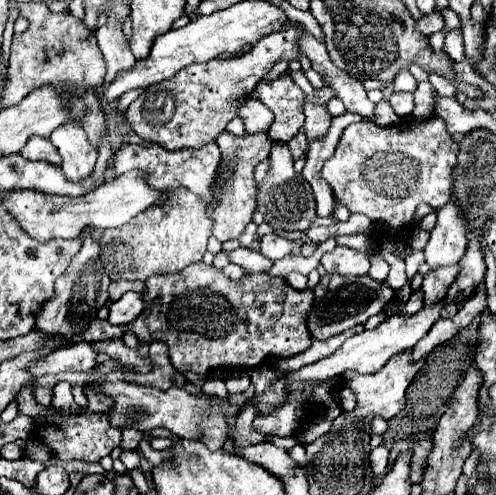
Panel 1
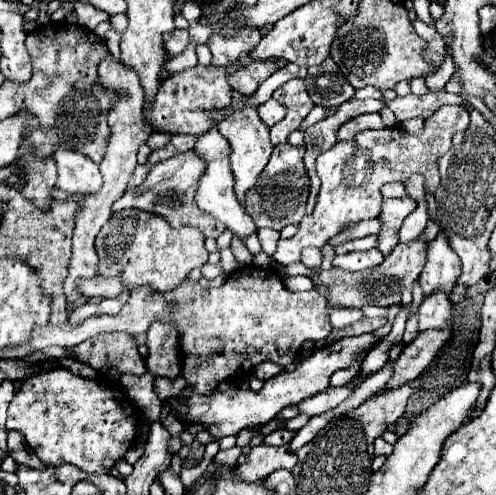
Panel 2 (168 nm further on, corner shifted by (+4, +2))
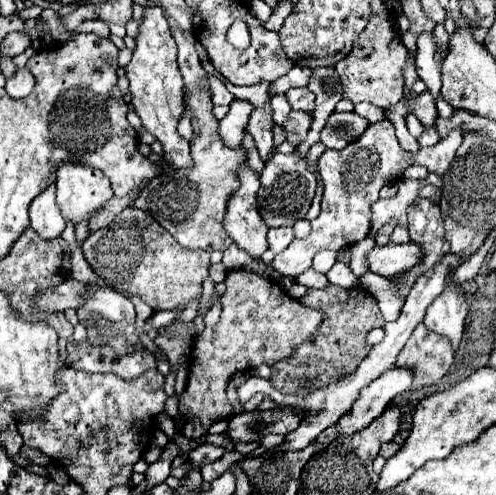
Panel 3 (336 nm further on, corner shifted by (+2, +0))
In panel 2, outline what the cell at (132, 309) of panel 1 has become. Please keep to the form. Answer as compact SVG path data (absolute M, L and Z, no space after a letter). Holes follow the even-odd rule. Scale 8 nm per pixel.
M124 290L120 296L112 298L112 300L100 300L98 304L98 314L118 314L122 310L122 306L126 304L128 300L128 290Z

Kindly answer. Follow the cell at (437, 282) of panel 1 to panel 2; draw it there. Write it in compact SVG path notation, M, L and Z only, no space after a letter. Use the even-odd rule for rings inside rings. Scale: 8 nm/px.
M432 294L424 298L418 310L418 332L424 330L448 330L452 326L452 304L444 294Z

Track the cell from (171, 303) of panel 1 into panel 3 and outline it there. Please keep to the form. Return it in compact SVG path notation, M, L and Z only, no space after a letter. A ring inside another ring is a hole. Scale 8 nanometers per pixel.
M230 270L226 274L226 292L220 298L220 304L222 312L218 324L212 328L206 326L194 340L188 386L178 396L182 412L186 414L186 424L182 426L186 438L204 436L214 422L232 414L224 390L226 382L236 372L262 364L274 366L278 360L290 358L298 346L314 338L314 332L318 332L326 318L324 312L290 298L278 282L248 270Z

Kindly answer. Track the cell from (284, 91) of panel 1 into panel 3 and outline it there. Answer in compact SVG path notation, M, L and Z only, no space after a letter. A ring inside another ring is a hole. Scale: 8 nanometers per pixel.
M292 88L286 92L286 98L288 98L292 110L314 112L314 94L308 88Z

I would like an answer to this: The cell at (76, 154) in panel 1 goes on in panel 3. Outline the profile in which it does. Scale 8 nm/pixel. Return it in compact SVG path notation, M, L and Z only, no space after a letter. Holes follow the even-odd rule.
M72 162L58 168L56 188L56 204L72 224L94 214L114 196L108 178L98 168Z

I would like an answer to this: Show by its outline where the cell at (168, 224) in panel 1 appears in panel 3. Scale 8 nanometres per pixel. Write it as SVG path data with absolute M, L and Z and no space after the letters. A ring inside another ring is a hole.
M124 208L112 224L92 232L82 242L82 252L100 278L120 290L138 294L152 310L172 310L198 298L210 266L206 250L182 248L150 214L138 208Z

